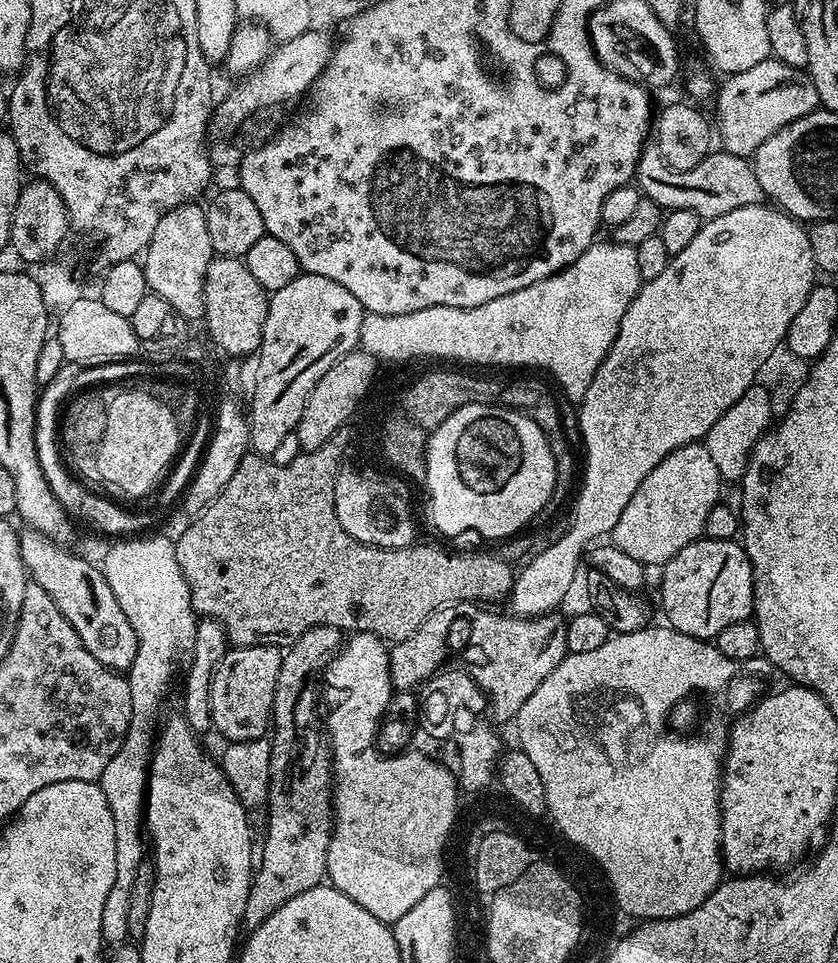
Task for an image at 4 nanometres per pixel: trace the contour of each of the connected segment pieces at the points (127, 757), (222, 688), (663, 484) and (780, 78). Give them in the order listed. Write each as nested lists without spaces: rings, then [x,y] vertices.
[[[139,534],[131,538],[116,538],[111,541],[104,552],[102,571],[114,597],[122,606],[126,619],[134,628],[137,639],[137,653],[131,668],[126,672],[130,686],[130,702],[132,717],[130,727],[118,754],[106,762],[106,770],[102,770],[98,781],[102,794],[106,794],[106,802],[110,802],[110,814],[114,814],[114,886],[110,886],[110,895],[106,898],[106,906],[102,906],[102,934],[105,945],[123,944],[129,939],[126,930],[126,913],[130,907],[130,890],[134,890],[134,878],[138,874],[138,866],[146,859],[146,832],[143,828],[146,817],[144,814],[144,798],[148,791],[148,764],[154,751],[154,729],[157,727],[156,715],[168,696],[168,687],[172,684],[172,671],[176,668],[179,656],[187,657],[196,641],[196,626],[198,614],[192,608],[190,586],[182,574],[182,566],[178,566],[176,545],[173,537],[154,536],[156,534]]]
[[[255,644],[254,646],[232,646],[228,653],[222,658],[222,662],[216,665],[212,675],[212,685],[210,686],[210,714],[212,715],[212,728],[220,731],[225,736],[225,741],[237,744],[238,742],[250,742],[251,740],[262,740],[269,735],[272,723],[272,707],[274,706],[274,686],[278,678],[278,670],[282,666],[282,652],[279,647],[270,644]]]
[[[703,443],[687,444],[674,450],[642,478],[642,486],[634,490],[634,498],[626,502],[618,526],[611,530],[611,543],[645,566],[667,564],[682,546],[690,546],[690,542],[704,536],[706,514],[722,500],[720,486],[718,466]]]
[[[775,58],[759,62],[756,66],[751,67],[750,70],[743,70],[742,73],[729,75],[724,81],[726,81],[725,84],[721,88],[719,85],[718,93],[714,98],[714,101],[716,100],[717,120],[715,120],[715,123],[718,125],[719,143],[720,140],[724,143],[721,144],[723,151],[735,156],[745,158],[755,156],[758,146],[762,146],[762,142],[766,142],[766,138],[770,138],[770,134],[778,134],[778,130],[782,130],[782,126],[802,118],[806,114],[815,112],[821,107],[818,90],[807,71],[794,66],[786,66],[781,60]]]

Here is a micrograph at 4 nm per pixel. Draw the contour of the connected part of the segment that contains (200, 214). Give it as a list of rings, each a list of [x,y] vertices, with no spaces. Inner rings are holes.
[[[189,202],[167,212],[162,222],[158,222],[147,248],[142,253],[144,273],[151,295],[166,298],[166,302],[170,302],[170,306],[174,306],[174,310],[178,310],[178,314],[182,314],[189,322],[199,321],[204,315],[206,270],[214,255],[210,246],[210,233],[206,231],[206,214],[204,208],[198,205],[199,203]]]

